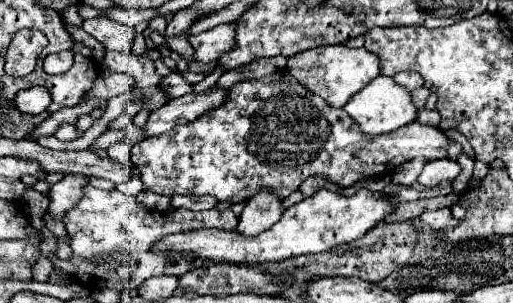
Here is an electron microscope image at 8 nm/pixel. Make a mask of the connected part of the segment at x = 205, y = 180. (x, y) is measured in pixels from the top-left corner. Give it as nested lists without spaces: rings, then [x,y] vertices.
[[[277,71],[259,81],[237,83],[231,87],[229,99],[217,107],[217,111],[209,111],[209,115],[201,115],[201,119],[133,145],[133,159],[141,169],[145,189],[153,193],[167,197],[213,195],[225,203],[241,203],[261,189],[271,189],[279,199],[285,199],[297,191],[307,177],[323,177],[339,187],[351,187],[369,177],[391,173],[395,167],[415,157],[425,157],[429,161],[447,157],[447,145],[449,139],[441,129],[421,125],[419,121],[393,133],[365,135],[343,109],[329,107],[321,97],[313,95],[295,77],[291,77],[289,71]]]

